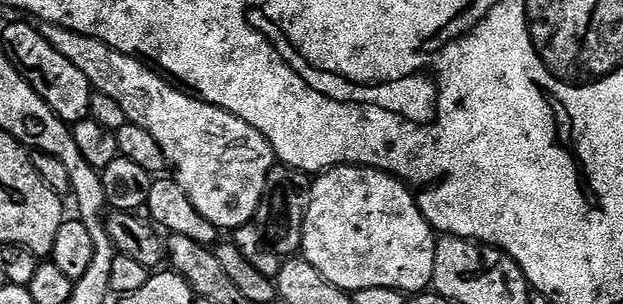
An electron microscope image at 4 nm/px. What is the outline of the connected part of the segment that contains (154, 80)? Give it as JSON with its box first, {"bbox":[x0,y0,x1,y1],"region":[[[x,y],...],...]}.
{"bbox":[40,23,276,227],"region":[[[42,23],[40,30],[48,45],[56,49],[56,53],[68,57],[68,61],[72,61],[72,65],[76,65],[76,69],[80,69],[80,73],[88,77],[90,86],[97,94],[112,97],[112,101],[117,101],[120,109],[124,109],[129,122],[140,125],[140,129],[148,129],[148,133],[152,133],[156,145],[164,149],[164,157],[172,172],[172,178],[180,185],[180,189],[184,189],[184,193],[188,193],[188,201],[192,201],[192,205],[196,205],[198,212],[208,217],[208,221],[212,221],[214,227],[243,227],[257,216],[258,206],[264,197],[268,173],[275,167],[276,160],[269,141],[256,129],[252,129],[252,125],[179,89],[173,82],[163,78],[155,68],[140,59],[133,59],[130,55],[104,45],[104,41],[97,37],[88,37],[84,33],[76,33],[72,29],[64,29],[51,23]]]}

